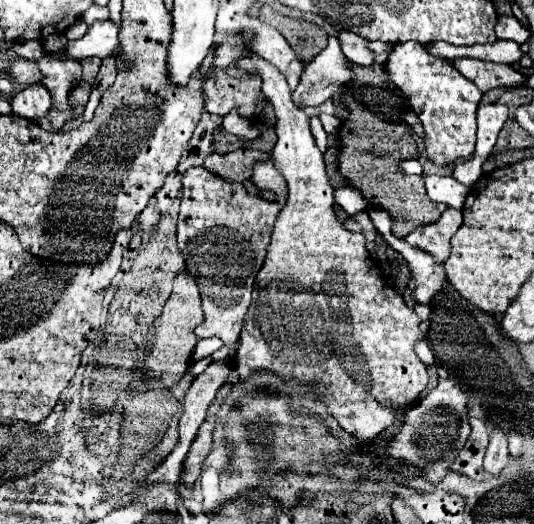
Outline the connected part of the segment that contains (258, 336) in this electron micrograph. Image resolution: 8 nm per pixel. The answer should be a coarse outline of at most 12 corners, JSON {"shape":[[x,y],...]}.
{"shape":[[260,56],[288,200],[238,378],[314,384],[358,442],[426,388],[422,322],[344,228]]}

